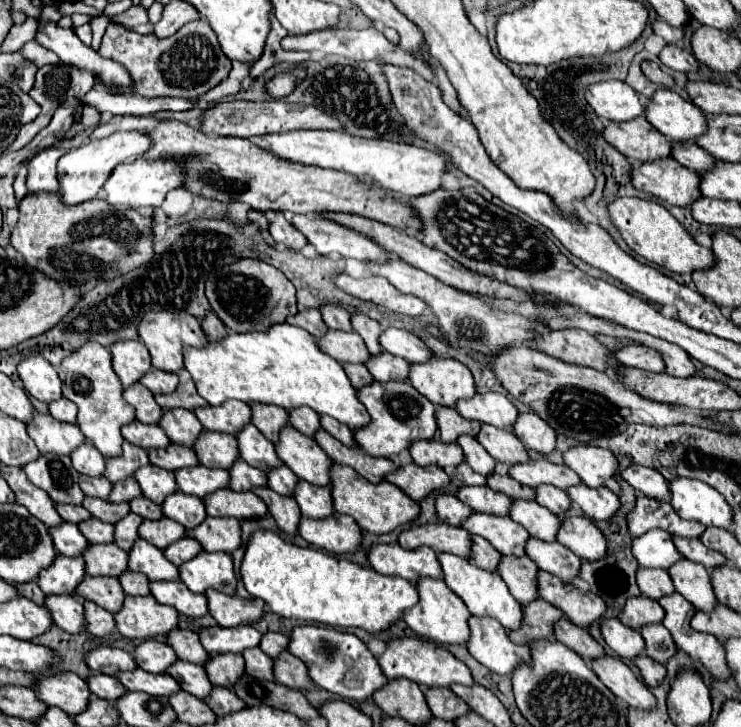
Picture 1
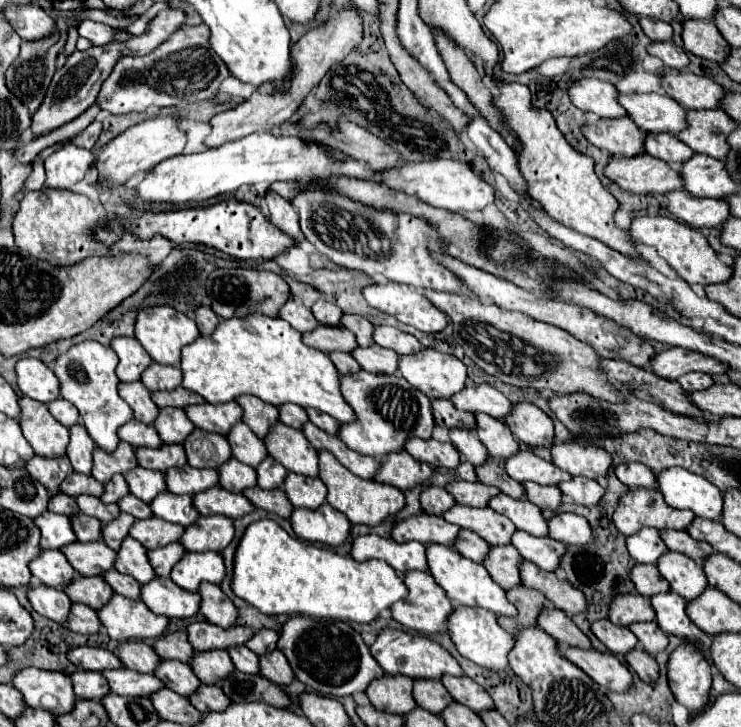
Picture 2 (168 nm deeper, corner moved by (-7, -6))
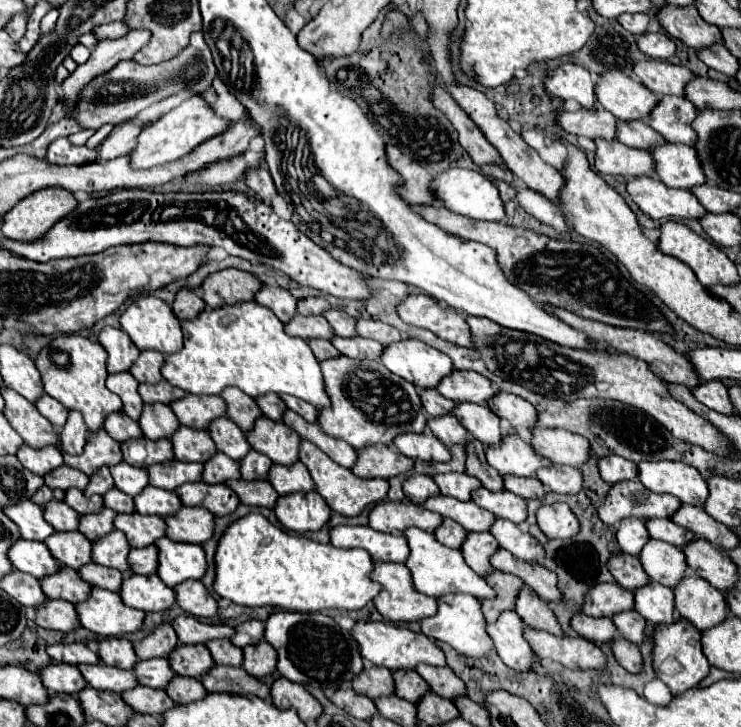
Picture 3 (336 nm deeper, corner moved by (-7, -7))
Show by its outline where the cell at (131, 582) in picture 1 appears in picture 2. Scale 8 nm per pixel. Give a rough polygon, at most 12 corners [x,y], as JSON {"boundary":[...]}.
{"boundary":[[116,570],[102,574],[116,594],[140,598],[140,584]]}

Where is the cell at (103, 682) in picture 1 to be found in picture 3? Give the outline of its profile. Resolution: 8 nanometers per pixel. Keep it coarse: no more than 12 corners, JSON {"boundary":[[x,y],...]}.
{"boundary":[[48,665],[40,673],[50,693],[78,695],[88,687],[74,665]]}

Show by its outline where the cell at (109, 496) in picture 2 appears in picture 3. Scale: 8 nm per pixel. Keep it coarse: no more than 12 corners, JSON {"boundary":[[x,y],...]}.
{"boundary":[[108,467],[90,477],[86,497],[104,495],[114,487]]}

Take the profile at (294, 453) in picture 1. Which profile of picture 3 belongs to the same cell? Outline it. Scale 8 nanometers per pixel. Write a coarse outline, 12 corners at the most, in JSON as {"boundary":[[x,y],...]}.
{"boundary":[[268,417],[248,433],[254,451],[276,465],[300,459],[300,435]]}

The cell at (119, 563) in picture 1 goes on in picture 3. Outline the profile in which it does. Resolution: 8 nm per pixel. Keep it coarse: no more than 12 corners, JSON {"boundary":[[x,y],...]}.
{"boundary":[[52,533],[44,541],[66,567],[92,563],[92,543],[78,533]]}

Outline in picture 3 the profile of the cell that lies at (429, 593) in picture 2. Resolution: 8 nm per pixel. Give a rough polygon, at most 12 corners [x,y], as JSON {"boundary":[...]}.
{"boundary":[[376,563],[378,613],[392,623],[432,617],[438,601],[414,589],[410,569]]}

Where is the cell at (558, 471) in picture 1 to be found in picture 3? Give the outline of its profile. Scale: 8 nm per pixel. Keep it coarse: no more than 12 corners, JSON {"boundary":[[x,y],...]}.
{"boundary":[[518,435],[486,447],[500,475],[534,477],[552,467]]}

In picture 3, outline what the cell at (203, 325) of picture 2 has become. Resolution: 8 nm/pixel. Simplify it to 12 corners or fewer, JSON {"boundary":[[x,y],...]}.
{"boundary":[[182,289],[172,305],[180,321],[194,319],[206,303],[190,289]]}

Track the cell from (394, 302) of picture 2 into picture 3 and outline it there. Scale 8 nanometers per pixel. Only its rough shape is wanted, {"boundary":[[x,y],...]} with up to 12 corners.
{"boundary":[[428,295],[398,303],[400,319],[440,339],[472,347],[464,317]]}

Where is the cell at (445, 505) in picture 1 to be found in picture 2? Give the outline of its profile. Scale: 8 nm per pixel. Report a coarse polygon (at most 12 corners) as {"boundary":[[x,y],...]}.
{"boundary":[[440,486],[420,492],[426,514],[440,516],[454,498]]}

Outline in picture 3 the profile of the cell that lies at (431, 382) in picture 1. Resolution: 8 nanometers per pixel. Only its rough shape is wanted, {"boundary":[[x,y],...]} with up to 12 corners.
{"boundary":[[418,339],[386,347],[388,371],[418,393],[452,373],[452,359]]}

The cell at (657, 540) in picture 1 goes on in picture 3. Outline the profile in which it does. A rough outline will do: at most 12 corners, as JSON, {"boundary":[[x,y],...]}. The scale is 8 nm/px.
{"boundary":[[642,519],[620,521],[616,539],[624,553],[638,557],[650,541]]}

